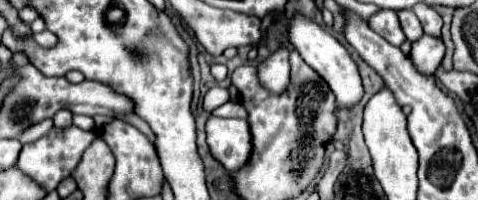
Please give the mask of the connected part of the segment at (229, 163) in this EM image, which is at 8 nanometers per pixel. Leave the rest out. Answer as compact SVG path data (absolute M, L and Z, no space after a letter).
M210 116L206 122L206 134L214 160L218 160L228 172L238 170L248 162L252 142L246 120Z

